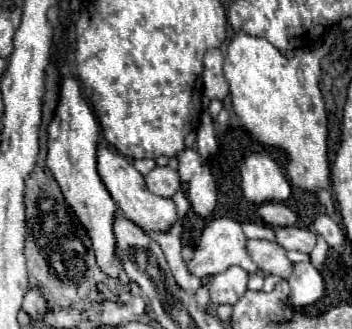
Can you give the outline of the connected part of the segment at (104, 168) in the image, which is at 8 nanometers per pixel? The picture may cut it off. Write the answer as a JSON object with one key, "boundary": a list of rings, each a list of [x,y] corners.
{"boundary":[[[99,147],[97,163],[99,163],[97,169],[101,169],[101,179],[105,181],[105,187],[109,189],[113,201],[117,201],[117,207],[123,211],[123,217],[133,221],[145,233],[153,233],[153,231],[165,233],[165,231],[169,231],[175,225],[175,221],[179,217],[175,213],[173,201],[149,193],[149,189],[145,187],[143,175],[121,153],[117,153],[117,151],[109,149],[109,147]]]}

